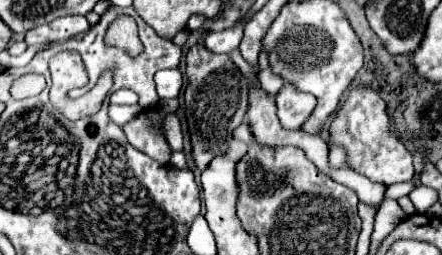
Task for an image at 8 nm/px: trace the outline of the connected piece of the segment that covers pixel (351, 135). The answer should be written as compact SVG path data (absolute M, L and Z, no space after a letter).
M357 87L347 95L335 121L331 123L331 141L341 143L347 149L353 171L369 177L371 181L393 185L413 177L413 157L389 131L385 101L381 101L381 97L369 87Z

